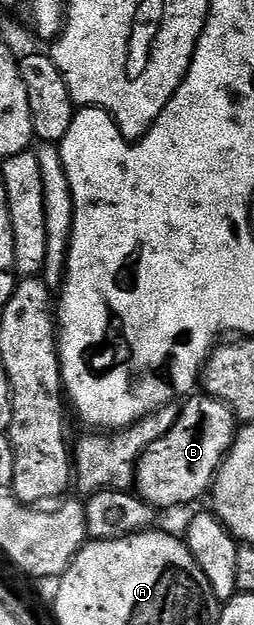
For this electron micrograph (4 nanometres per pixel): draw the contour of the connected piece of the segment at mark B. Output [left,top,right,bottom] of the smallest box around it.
[134,392,236,511]

